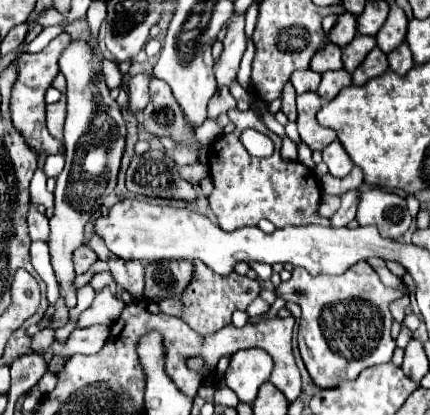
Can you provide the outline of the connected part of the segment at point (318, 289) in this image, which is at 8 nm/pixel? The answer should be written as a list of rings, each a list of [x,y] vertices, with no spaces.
[[[360,261],[338,277],[312,277],[306,269],[294,267],[292,277],[276,293],[302,307],[298,347],[312,381],[318,387],[334,387],[342,379],[356,379],[360,371],[392,359],[396,343],[390,335],[394,317],[388,305],[398,297],[410,295],[410,289],[406,285],[404,289],[386,287],[368,261]]]

